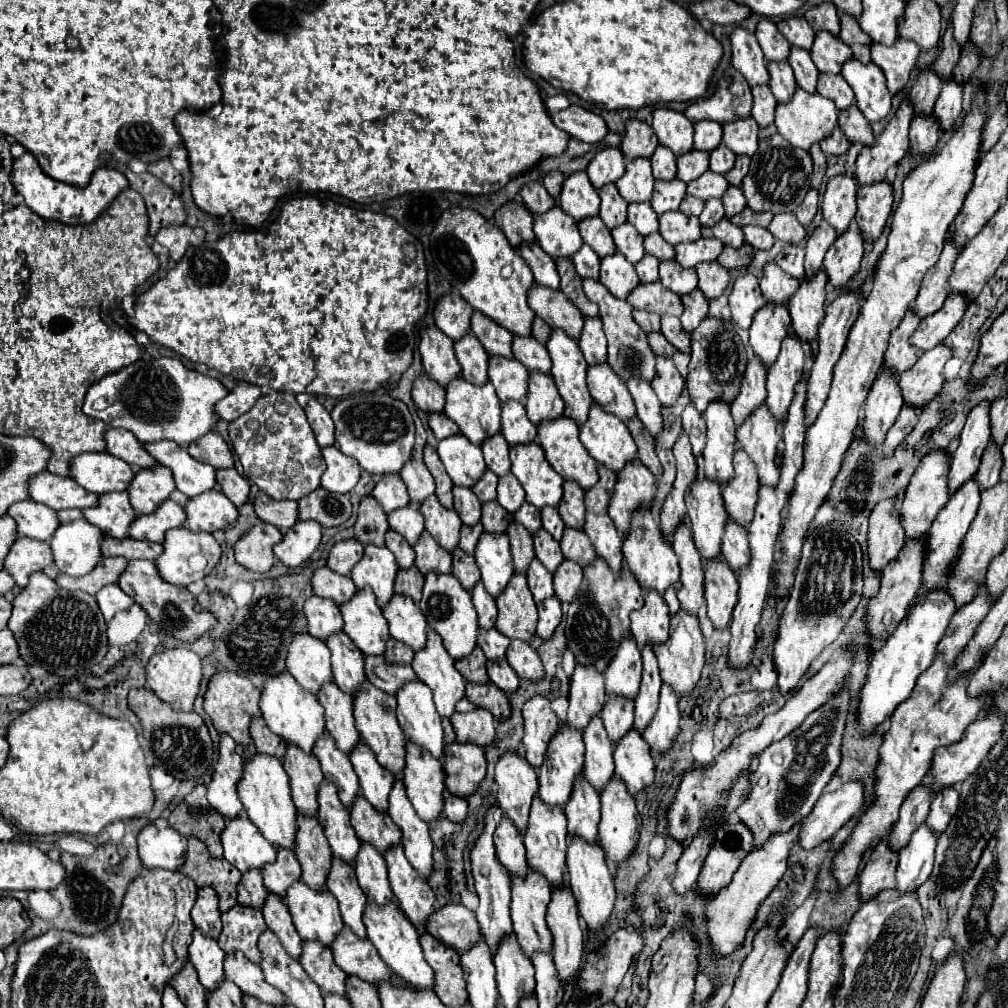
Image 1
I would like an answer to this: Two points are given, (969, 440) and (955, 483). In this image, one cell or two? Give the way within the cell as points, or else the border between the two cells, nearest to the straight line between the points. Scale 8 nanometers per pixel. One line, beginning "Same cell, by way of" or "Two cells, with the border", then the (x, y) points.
Same cell, by way of (966, 462)

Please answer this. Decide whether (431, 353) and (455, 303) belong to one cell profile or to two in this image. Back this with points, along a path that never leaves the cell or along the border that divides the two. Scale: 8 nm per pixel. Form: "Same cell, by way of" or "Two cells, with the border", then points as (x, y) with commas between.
Two cells, with the border (435, 326), (438, 329), (440, 329), (440, 331), (443, 331), (450, 339), (452, 339), (452, 341), (455, 342)

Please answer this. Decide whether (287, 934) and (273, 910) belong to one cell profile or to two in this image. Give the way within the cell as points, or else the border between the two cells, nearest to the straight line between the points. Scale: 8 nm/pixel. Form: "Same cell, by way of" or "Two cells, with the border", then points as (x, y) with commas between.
Same cell, by way of (276, 921)

